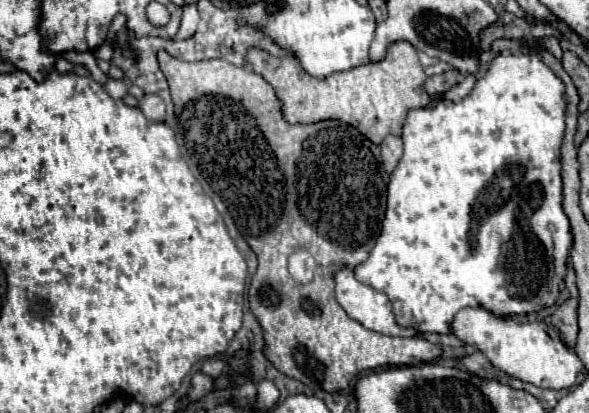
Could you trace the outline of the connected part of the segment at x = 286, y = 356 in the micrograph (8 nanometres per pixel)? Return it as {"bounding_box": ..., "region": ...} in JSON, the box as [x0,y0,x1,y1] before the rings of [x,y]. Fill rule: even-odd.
{"bounding_box":[158,50,442,394],"region":[[[166,50],[158,52],[158,64],[170,84],[174,112],[180,126],[184,126],[182,134],[190,158],[198,164],[210,186],[218,188],[238,226],[238,232],[258,256],[258,272],[252,278],[248,298],[250,308],[264,330],[264,352],[268,360],[290,378],[330,394],[346,392],[352,378],[378,366],[416,366],[438,360],[442,356],[440,346],[424,338],[392,338],[366,330],[356,320],[350,320],[336,302],[335,273],[343,267],[353,270],[362,264],[374,248],[382,228],[382,218],[386,212],[386,188],[390,178],[382,166],[380,146],[372,144],[356,128],[340,120],[288,124],[282,118],[282,106],[270,84],[260,74],[248,72],[246,66],[234,66],[226,60],[182,62],[166,54]],[[298,248],[308,248],[318,262],[316,278],[308,286],[296,286],[286,268],[286,258]]]}

